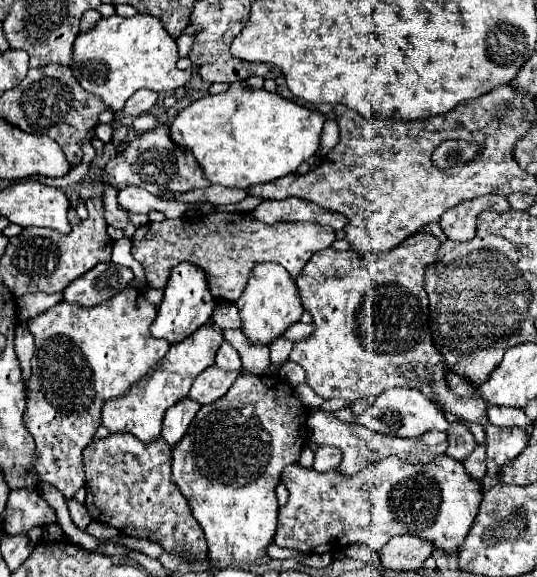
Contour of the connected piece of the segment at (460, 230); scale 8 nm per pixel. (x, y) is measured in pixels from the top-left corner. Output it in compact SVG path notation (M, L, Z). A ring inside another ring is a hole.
M485 195L471 199L469 203L459 203L457 207L441 215L441 229L452 241L469 241L475 235L475 219L481 211L507 211L509 203L501 195Z

